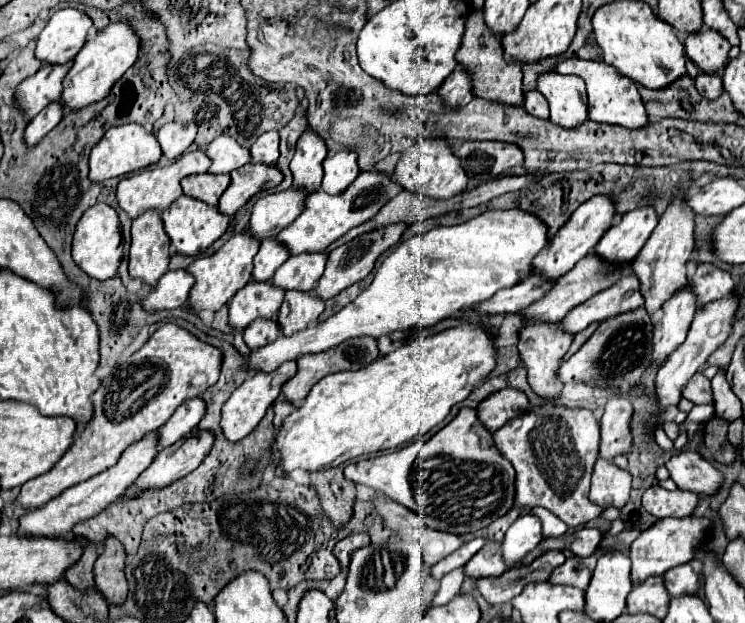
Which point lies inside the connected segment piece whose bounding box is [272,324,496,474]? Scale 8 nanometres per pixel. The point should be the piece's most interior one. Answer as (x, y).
(400, 396)

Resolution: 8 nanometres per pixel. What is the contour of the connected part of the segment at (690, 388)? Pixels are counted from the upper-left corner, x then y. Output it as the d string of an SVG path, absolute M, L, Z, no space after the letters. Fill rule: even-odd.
M696 372L694 378L682 390L682 398L690 400L692 404L710 404L712 402L710 380L702 372Z

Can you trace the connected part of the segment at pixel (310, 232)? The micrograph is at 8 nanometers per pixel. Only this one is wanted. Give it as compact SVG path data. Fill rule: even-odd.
M366 172L360 174L352 186L338 194L338 196L330 196L324 190L318 190L310 196L306 196L304 208L298 214L298 218L286 226L286 230L282 230L276 240L288 250L290 256L298 256L298 254L312 254L318 250L324 250L330 242L336 242L342 234L346 234L346 230L352 230L354 226L360 226L362 222L374 218L374 214L386 204L386 200L394 198L394 194L402 192L402 188L398 188L398 184L388 178L382 172Z

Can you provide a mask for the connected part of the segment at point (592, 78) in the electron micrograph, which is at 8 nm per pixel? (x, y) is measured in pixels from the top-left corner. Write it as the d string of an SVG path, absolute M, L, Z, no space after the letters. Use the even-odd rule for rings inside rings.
M568 58L556 66L556 72L576 74L586 82L588 90L588 118L598 124L618 124L628 130L638 130L648 126L648 116L644 104L640 100L638 88L628 78L622 78L612 66L606 62L588 62L580 58Z

